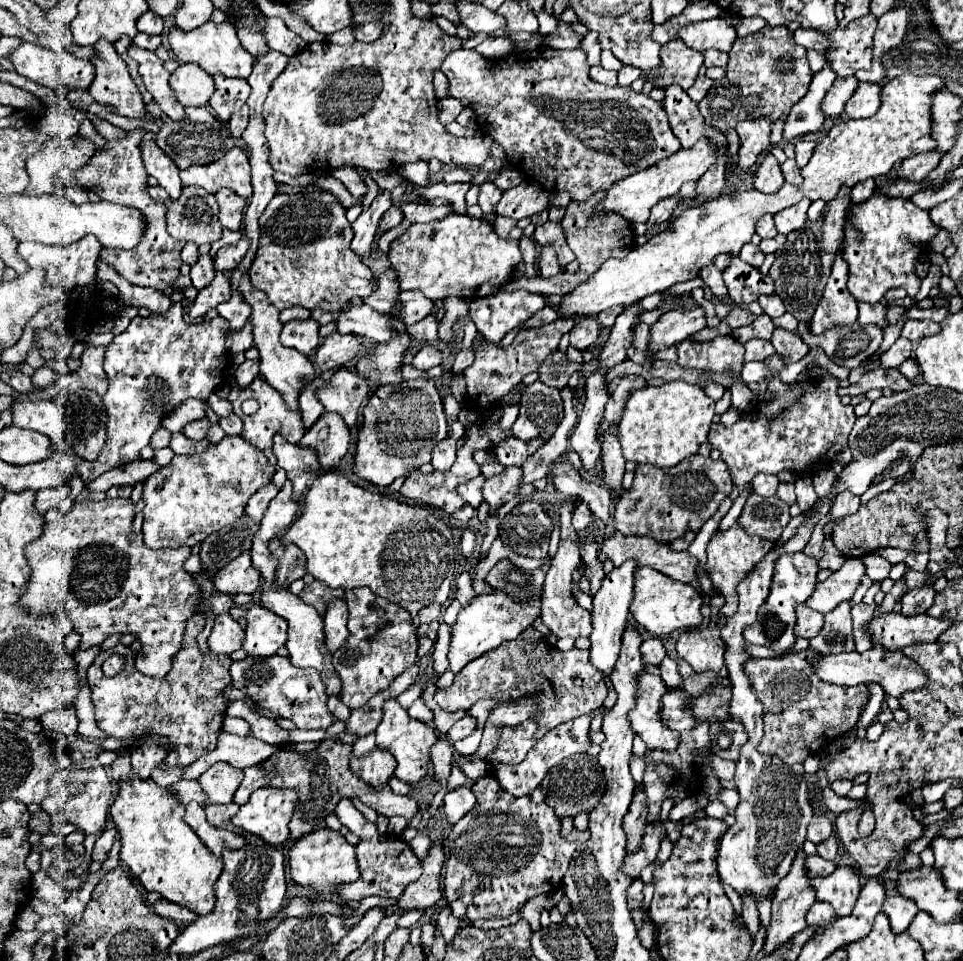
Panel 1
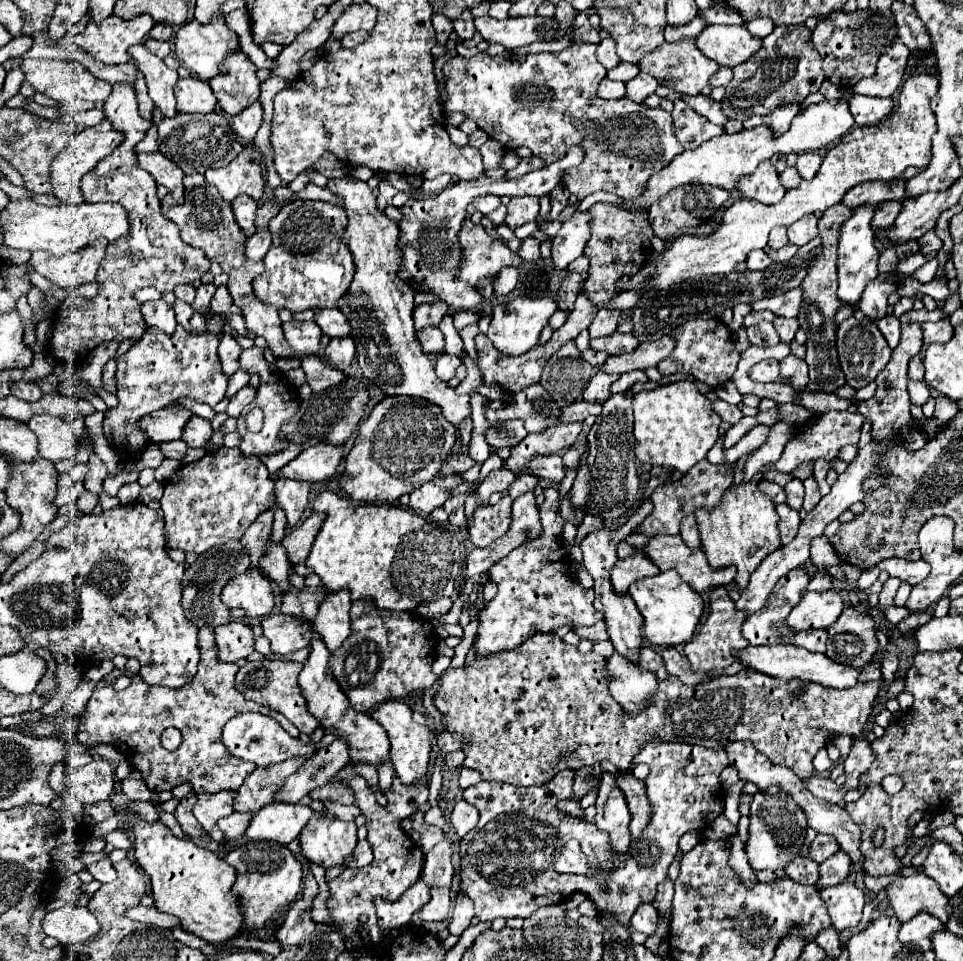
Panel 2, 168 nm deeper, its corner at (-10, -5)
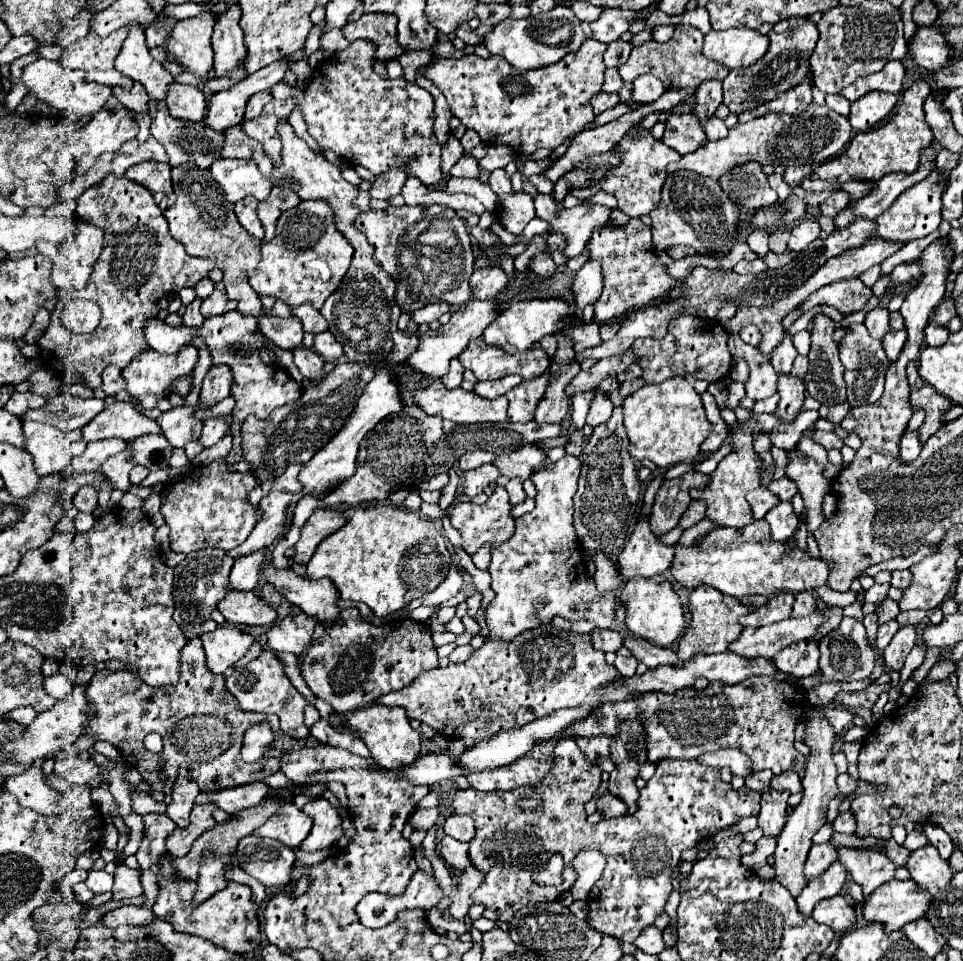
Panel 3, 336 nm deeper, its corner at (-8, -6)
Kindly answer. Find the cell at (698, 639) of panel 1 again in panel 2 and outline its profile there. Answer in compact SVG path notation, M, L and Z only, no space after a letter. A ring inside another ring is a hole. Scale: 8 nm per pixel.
M718 586L710 594L710 614L708 620L700 626L698 634L684 644L684 656L690 660L690 666L694 672L712 672L712 670L724 670L730 666L736 658L732 654L736 650L742 650L748 646L748 640L742 636L742 624L744 624L744 612L736 610L734 602L728 598L728 592L724 586Z

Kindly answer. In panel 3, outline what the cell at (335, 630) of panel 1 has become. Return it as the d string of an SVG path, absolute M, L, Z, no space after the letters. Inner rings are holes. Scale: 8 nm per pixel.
M266 563L262 569L268 583L272 583L288 603L300 607L306 615L314 615L320 621L326 621L328 627L340 613L336 599L338 591L330 579L310 579L298 577L292 569L276 569L272 563Z

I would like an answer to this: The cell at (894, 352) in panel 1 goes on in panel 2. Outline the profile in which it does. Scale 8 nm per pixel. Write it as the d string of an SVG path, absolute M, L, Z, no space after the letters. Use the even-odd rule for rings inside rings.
M912 356L908 362L908 378L912 380L924 380L924 364L920 356Z

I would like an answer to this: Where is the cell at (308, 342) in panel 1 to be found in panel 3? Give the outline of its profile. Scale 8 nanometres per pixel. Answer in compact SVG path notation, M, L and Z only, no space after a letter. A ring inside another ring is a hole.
M260 317L260 333L280 349L296 349L302 345L302 323L298 317Z

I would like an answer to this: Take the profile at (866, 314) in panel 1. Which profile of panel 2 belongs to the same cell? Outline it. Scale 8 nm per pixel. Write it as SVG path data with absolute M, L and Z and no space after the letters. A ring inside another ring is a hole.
M884 316L884 318L876 320L876 326L884 334L888 346L890 348L896 348L898 340L900 340L900 320L898 318L892 318L892 316Z

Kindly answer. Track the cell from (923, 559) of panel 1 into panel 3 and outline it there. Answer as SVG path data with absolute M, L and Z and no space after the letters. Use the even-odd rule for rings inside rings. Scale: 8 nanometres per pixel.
M894 571L890 585L898 587L898 589L906 589L910 585L910 581L912 581L912 573L910 571Z

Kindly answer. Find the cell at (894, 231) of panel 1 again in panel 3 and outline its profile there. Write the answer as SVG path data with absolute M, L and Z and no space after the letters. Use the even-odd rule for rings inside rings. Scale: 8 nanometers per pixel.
M872 309L866 313L866 321L864 321L866 329L870 331L870 335L874 339L882 339L886 335L888 327L888 311L886 309Z

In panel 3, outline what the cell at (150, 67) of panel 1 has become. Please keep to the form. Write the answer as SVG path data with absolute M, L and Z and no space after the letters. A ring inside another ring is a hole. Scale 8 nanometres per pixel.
M134 23L128 27L128 37L116 57L116 69L124 77L142 83L148 97L154 101L164 101L168 85L174 81L162 63L152 59L144 43L144 29L134 27Z

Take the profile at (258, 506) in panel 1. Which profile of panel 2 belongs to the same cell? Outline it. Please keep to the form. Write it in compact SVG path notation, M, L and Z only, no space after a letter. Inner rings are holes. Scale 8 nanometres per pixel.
M266 510L264 514L260 514L260 518L256 518L256 522L252 522L252 526L246 530L246 534L242 536L242 542L250 554L250 566L252 568L258 568L258 560L264 556L266 548L266 540L268 540L268 534L272 530L272 522L274 522L274 512L272 510Z

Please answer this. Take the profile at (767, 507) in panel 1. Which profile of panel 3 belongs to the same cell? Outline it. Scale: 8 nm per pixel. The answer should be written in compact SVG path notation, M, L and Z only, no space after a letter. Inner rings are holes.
M780 501L776 507L772 507L772 511L764 519L770 523L772 537L776 541L790 539L790 535L798 527L798 517L796 517L796 513L792 509L792 503L782 503Z

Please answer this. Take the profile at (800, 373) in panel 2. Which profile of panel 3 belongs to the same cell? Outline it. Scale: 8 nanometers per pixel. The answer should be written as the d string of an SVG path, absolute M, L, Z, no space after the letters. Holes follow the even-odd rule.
M780 375L778 393L780 393L780 403L774 411L774 415L782 423L792 423L804 403L804 381L794 375Z

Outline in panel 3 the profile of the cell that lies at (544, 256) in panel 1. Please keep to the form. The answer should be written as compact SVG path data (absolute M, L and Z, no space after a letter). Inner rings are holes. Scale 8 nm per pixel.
M578 205L574 209L558 209L558 219L552 219L552 229L566 235L566 257L576 257L584 251L596 227L604 227L612 209L604 205Z

